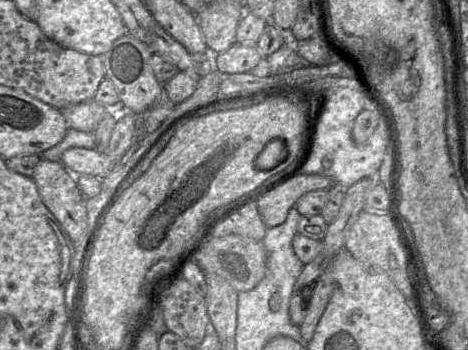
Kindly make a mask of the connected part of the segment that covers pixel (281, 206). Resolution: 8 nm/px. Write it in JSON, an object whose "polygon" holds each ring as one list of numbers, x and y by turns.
{"polygon":[[301,173,267,193,259,200,257,208,266,227,276,227,285,222,289,210,306,193,315,190,330,190,335,185,334,180,329,177]]}

